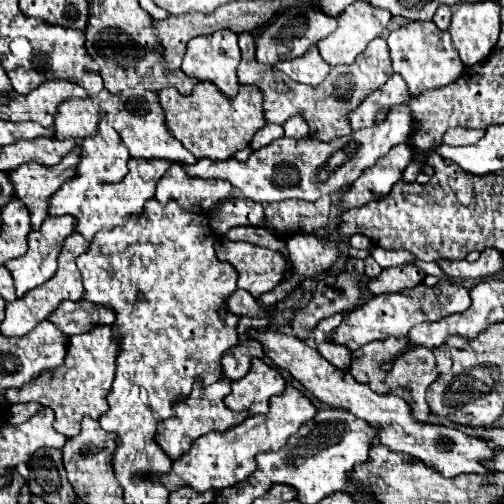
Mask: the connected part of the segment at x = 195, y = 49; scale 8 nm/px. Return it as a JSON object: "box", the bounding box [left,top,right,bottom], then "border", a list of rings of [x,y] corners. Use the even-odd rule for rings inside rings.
{"box":[181,28,241,98],"border":[[[223,28],[223,30],[213,32],[209,36],[197,36],[197,38],[189,40],[181,70],[187,76],[193,76],[197,80],[215,82],[217,88],[221,88],[221,92],[225,92],[225,96],[233,98],[237,94],[237,90],[239,90],[239,82],[237,82],[239,62],[241,62],[241,50],[237,46],[237,34]]]}

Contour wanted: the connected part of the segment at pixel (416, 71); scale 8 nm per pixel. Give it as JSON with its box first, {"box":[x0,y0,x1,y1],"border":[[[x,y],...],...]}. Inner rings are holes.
{"box":[387,20,465,94],"border":[[[431,20],[411,22],[407,26],[393,30],[387,38],[387,44],[389,44],[391,60],[393,60],[393,70],[405,78],[413,94],[449,86],[453,80],[461,76],[461,72],[465,72],[465,64],[457,56],[457,50],[451,44],[449,32],[439,30],[437,24]]]}

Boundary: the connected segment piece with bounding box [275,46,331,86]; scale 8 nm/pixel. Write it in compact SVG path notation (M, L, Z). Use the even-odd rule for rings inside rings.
M311 46L309 52L305 52L295 60L283 60L283 62L277 62L275 66L281 72L285 72L291 80L301 84L311 84L311 86L317 86L319 82L323 82L331 70L331 66L321 58L317 46Z

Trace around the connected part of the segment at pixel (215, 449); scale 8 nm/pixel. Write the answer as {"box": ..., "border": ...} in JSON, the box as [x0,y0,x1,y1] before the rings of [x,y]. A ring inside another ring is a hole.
{"box":[163,384,317,492],"border":[[[291,384],[285,388],[281,396],[273,396],[269,406],[271,408],[267,414],[249,416],[241,424],[229,428],[227,432],[209,432],[201,436],[197,442],[193,442],[193,448],[185,456],[173,460],[173,472],[169,472],[169,476],[163,476],[167,488],[173,492],[177,486],[187,484],[197,492],[205,492],[209,488],[223,490],[233,484],[239,484],[241,480],[247,480],[253,474],[255,456],[259,452],[283,448],[289,436],[297,434],[297,430],[305,422],[313,420],[313,416],[317,414],[313,402]]]}

